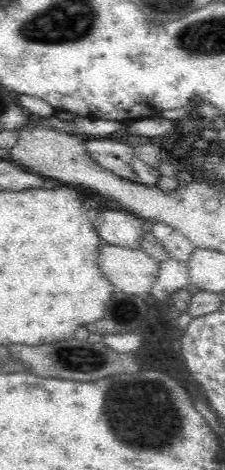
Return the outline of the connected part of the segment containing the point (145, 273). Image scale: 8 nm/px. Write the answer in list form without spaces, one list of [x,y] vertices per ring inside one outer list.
[[[111,244],[100,246],[97,262],[115,290],[149,298],[162,264],[143,249]]]

